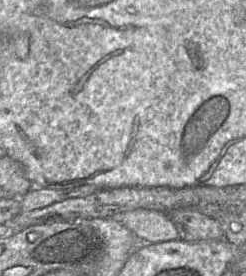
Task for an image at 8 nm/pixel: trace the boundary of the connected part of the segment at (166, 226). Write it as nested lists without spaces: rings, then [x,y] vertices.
[[[138,208],[115,217],[146,243],[159,243],[179,239],[179,233],[169,213]]]

